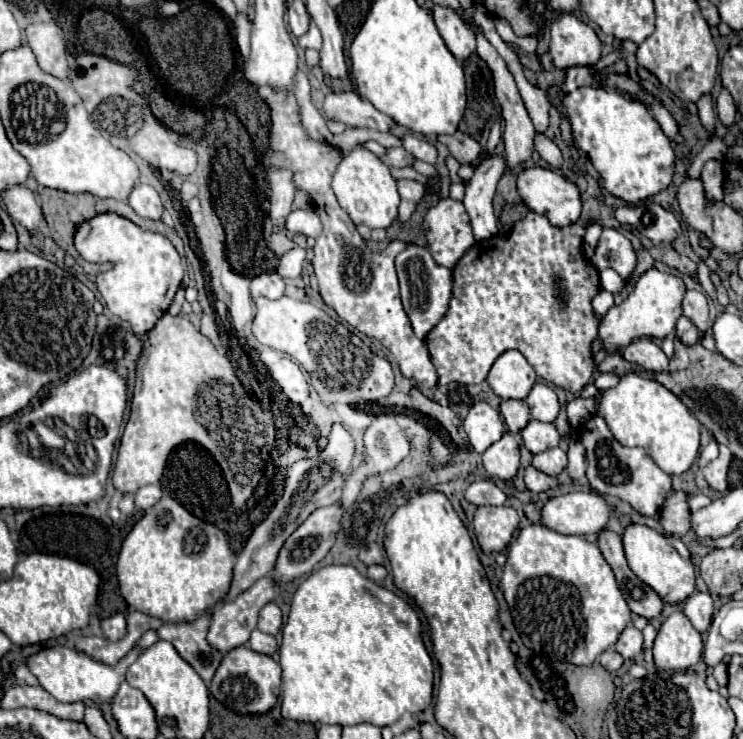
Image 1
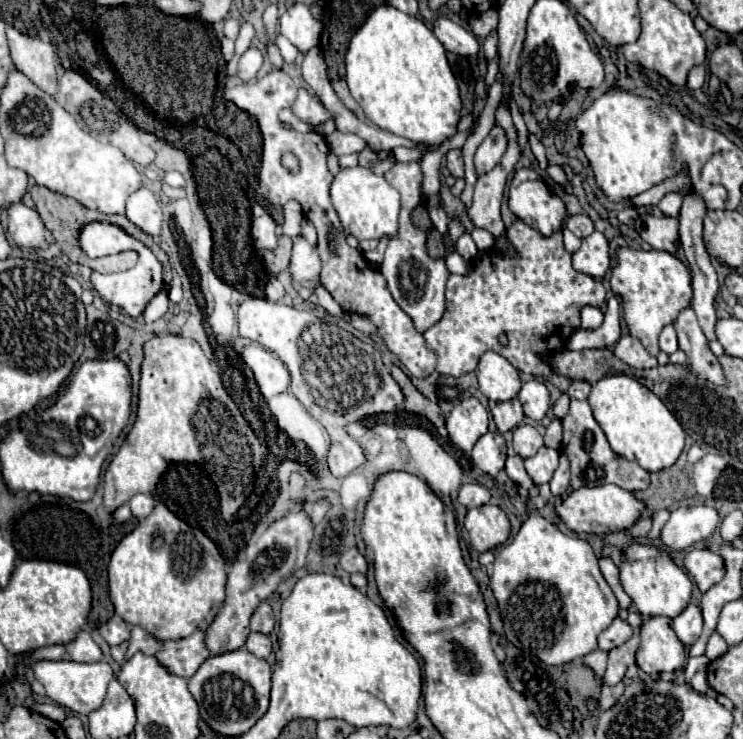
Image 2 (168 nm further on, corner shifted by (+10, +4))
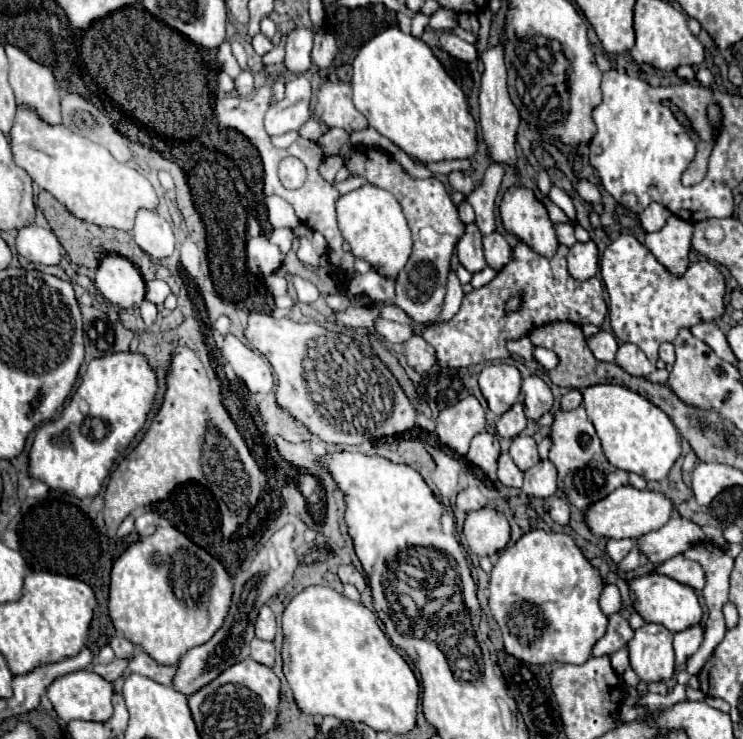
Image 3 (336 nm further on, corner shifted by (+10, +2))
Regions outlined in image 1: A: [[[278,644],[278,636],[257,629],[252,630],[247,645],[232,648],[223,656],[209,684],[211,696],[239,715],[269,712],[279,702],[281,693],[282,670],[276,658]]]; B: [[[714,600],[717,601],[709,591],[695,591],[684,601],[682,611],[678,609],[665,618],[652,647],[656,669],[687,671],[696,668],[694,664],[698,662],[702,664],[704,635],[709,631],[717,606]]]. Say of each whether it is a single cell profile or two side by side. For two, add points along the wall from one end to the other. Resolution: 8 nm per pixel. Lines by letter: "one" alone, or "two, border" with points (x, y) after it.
A: two, border (247, 645), (260, 653), (275, 656)
B: two, border (683, 610), (687, 619), (704, 634)

